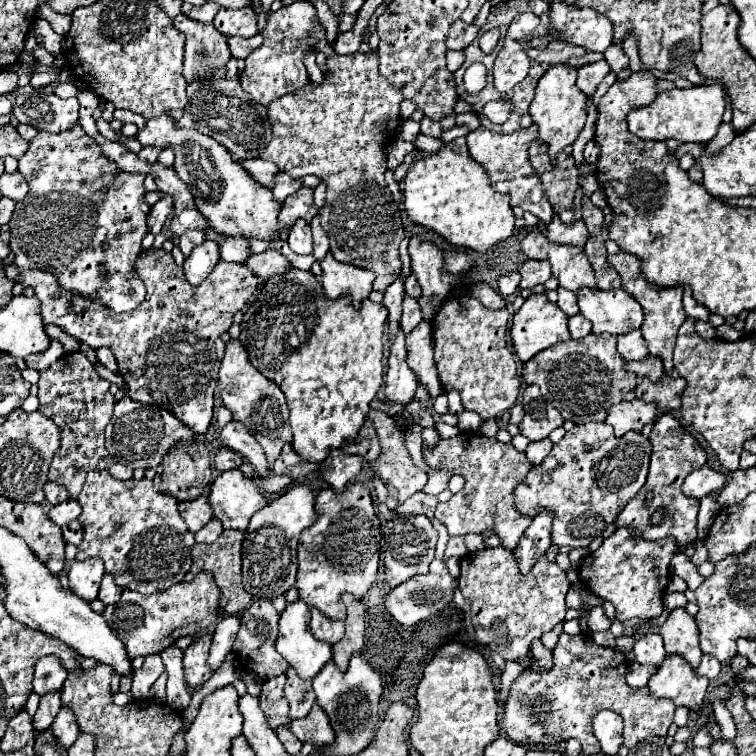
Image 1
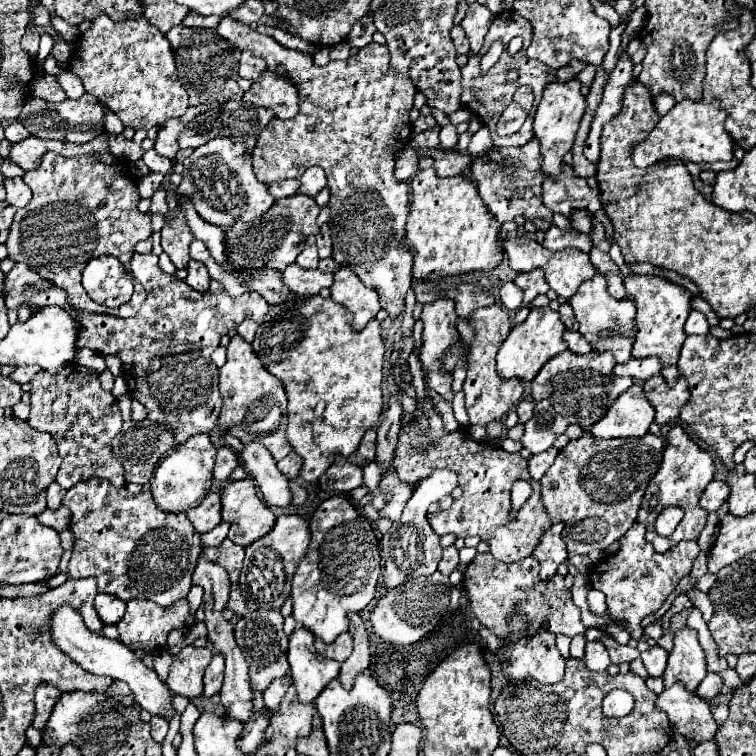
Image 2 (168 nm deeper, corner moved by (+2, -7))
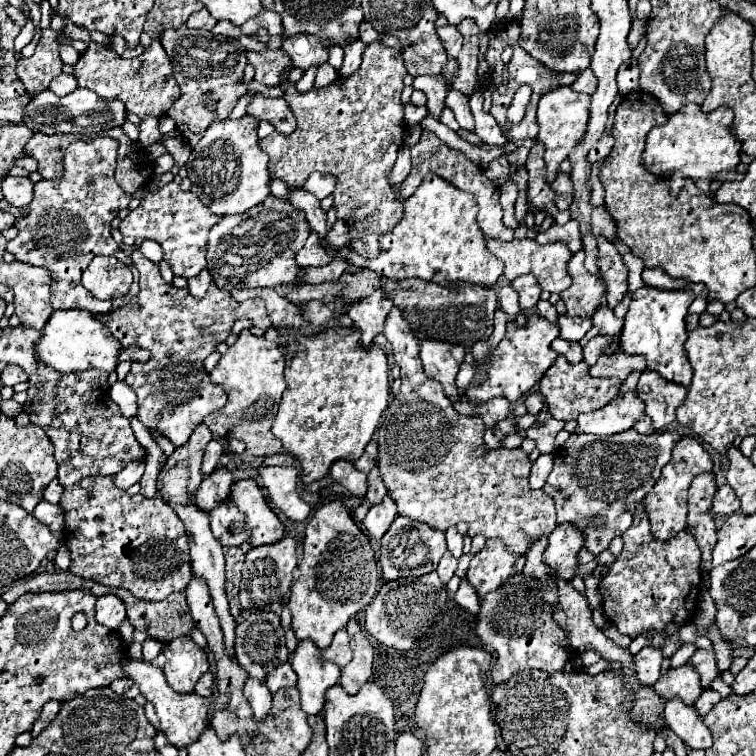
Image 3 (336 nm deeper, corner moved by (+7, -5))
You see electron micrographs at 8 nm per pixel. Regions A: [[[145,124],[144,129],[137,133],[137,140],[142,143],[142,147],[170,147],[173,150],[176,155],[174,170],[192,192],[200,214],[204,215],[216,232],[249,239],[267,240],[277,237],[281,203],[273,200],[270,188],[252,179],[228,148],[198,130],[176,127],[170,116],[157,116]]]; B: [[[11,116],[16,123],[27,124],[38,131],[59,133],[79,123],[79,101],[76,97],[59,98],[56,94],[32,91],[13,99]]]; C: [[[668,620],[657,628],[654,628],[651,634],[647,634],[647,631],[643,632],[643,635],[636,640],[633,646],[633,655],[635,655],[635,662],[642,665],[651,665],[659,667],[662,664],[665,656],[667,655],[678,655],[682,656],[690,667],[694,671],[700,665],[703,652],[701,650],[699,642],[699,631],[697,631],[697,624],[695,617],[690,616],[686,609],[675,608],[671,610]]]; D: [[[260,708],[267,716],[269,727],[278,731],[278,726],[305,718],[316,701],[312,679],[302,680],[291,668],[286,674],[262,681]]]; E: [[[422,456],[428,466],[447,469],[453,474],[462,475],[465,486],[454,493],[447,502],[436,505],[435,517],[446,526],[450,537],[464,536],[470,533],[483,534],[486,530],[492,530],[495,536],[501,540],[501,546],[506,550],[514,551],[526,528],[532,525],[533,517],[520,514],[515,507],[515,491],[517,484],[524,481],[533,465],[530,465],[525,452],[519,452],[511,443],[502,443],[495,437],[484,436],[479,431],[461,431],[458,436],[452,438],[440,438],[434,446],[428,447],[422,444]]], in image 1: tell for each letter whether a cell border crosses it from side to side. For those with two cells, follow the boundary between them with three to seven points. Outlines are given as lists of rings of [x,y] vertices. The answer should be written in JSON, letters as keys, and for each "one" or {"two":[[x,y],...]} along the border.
{"A":"one","B":"one","C":{"two":[[652,631],[661,637],[667,654]]},"D":{"two":[[285,674],[286,680],[282,690],[288,702],[288,717],[291,720]]},"E":"one"}

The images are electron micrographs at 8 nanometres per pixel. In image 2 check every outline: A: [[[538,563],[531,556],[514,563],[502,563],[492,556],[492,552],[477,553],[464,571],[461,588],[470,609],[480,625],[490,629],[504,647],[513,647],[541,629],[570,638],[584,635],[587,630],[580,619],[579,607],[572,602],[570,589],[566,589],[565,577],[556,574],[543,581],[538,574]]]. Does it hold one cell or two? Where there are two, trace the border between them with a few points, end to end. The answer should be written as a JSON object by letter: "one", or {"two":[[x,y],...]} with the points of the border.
{"A":"one"}

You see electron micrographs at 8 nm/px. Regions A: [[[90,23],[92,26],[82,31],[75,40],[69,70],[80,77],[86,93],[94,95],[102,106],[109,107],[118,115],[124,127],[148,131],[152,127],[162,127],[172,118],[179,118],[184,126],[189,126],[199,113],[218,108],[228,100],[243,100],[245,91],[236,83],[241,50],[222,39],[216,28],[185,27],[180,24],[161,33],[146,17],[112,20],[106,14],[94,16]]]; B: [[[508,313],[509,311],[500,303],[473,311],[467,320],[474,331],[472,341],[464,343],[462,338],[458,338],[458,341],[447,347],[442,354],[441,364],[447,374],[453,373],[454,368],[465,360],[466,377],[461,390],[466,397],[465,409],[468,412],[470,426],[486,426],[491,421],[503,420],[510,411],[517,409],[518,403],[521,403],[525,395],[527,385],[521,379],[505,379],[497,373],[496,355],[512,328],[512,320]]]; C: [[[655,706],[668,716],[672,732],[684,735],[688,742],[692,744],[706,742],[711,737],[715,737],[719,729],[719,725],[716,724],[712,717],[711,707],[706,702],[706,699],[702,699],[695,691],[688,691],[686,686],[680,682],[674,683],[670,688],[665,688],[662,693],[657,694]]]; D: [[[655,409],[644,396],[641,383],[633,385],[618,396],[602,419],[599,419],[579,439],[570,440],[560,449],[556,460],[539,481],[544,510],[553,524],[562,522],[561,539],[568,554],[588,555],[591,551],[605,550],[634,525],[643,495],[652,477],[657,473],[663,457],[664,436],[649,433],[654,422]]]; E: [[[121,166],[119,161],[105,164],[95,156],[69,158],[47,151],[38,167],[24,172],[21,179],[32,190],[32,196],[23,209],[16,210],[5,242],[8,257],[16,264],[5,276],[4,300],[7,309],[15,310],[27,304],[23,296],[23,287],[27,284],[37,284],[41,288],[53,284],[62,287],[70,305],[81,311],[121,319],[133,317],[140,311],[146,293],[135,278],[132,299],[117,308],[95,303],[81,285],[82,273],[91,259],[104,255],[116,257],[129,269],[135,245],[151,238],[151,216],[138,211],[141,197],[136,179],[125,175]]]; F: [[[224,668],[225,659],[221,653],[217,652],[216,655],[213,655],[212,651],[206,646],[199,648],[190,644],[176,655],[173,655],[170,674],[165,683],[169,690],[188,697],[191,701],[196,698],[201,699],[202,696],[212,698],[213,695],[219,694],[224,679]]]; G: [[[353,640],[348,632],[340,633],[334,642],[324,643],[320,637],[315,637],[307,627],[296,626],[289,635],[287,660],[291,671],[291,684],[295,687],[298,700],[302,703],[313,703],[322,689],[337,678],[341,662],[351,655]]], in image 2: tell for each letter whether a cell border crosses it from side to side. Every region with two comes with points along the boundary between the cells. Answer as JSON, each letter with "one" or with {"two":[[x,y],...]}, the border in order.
{"A":{"two":[[165,33],[174,55],[177,79],[188,96],[186,112],[179,118]]},"B":"one","C":"one","D":{"two":[[586,430],[598,438],[637,437],[646,432],[648,433]]},"E":{"two":[[15,263],[23,262],[48,283]]},"F":{"two":[[213,655],[203,673],[203,695]]},"G":{"two":[[315,637],[313,639],[314,647],[325,656],[340,662]]}}

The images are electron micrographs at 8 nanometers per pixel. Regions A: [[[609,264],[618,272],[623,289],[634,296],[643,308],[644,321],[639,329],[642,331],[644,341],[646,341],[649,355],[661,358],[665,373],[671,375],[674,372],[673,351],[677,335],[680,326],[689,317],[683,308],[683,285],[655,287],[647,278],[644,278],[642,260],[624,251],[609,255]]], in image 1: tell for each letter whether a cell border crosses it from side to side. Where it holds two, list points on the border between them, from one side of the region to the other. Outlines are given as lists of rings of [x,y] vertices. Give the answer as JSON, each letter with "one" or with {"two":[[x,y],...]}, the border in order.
{"A":"one"}

